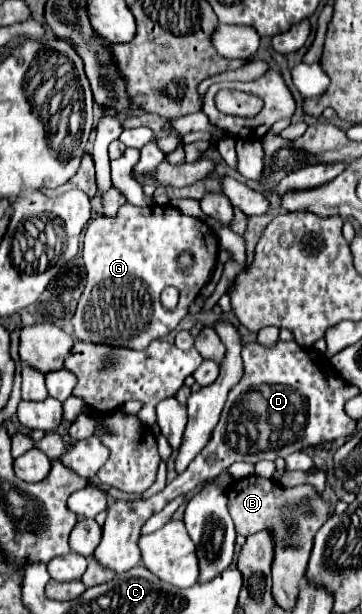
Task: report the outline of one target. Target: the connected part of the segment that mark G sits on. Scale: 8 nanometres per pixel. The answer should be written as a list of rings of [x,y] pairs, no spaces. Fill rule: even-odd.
[[[126,202],[120,206],[116,216],[96,216],[88,222],[82,254],[86,264],[86,288],[78,300],[78,308],[72,318],[76,340],[144,350],[152,340],[168,336],[186,316],[186,306],[200,294],[202,286],[208,282],[218,262],[218,236],[206,222],[184,216],[172,206],[138,208]],[[184,252],[190,252],[194,262],[190,268],[180,270],[178,256]],[[166,286],[174,286],[180,292],[180,302],[174,310],[166,310],[160,302],[160,292]]]

